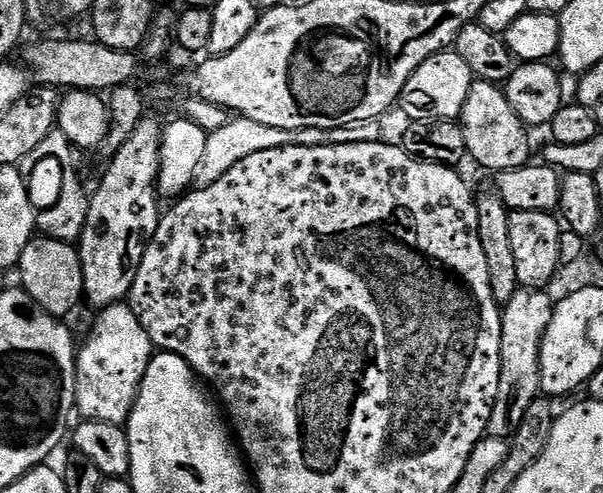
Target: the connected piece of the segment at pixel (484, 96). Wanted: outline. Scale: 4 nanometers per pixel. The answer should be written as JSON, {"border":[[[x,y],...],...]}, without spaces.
{"border":[[[475,79],[468,90],[468,102],[464,102],[460,127],[464,134],[467,157],[471,161],[474,159],[480,167],[487,168],[490,174],[511,172],[531,163],[528,134],[530,132],[509,105],[505,91],[499,85],[487,80]]]}

